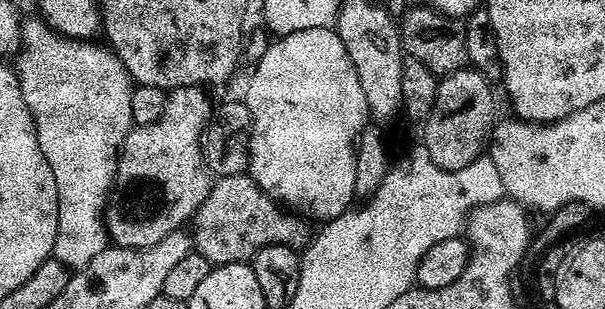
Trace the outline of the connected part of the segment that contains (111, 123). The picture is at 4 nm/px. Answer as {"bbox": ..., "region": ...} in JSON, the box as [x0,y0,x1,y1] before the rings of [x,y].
{"bbox":[16,19,135,271],"region":[[[26,19],[22,23],[22,48],[16,54],[20,91],[34,120],[40,151],[44,151],[44,159],[48,159],[48,167],[52,167],[52,175],[56,179],[58,222],[52,257],[70,271],[88,267],[100,251],[108,248],[106,206],[114,188],[114,176],[118,174],[119,152],[134,125],[132,91],[135,82],[113,49],[105,44],[94,44],[98,43],[65,37],[41,19]]]}

